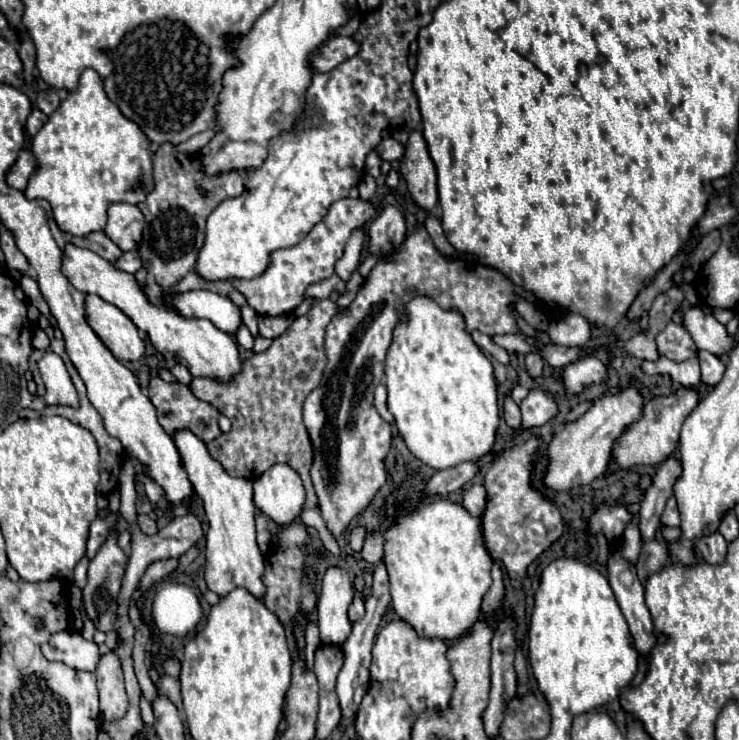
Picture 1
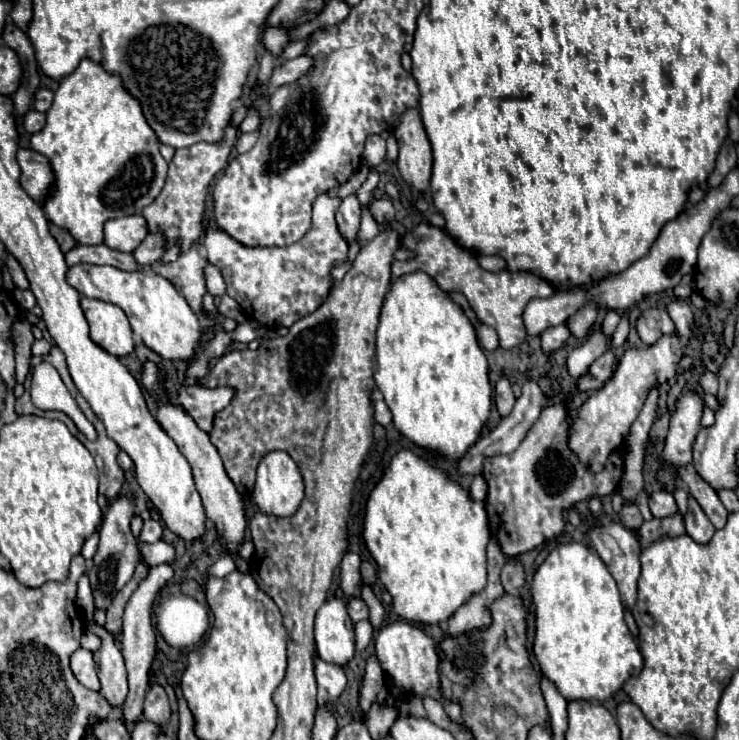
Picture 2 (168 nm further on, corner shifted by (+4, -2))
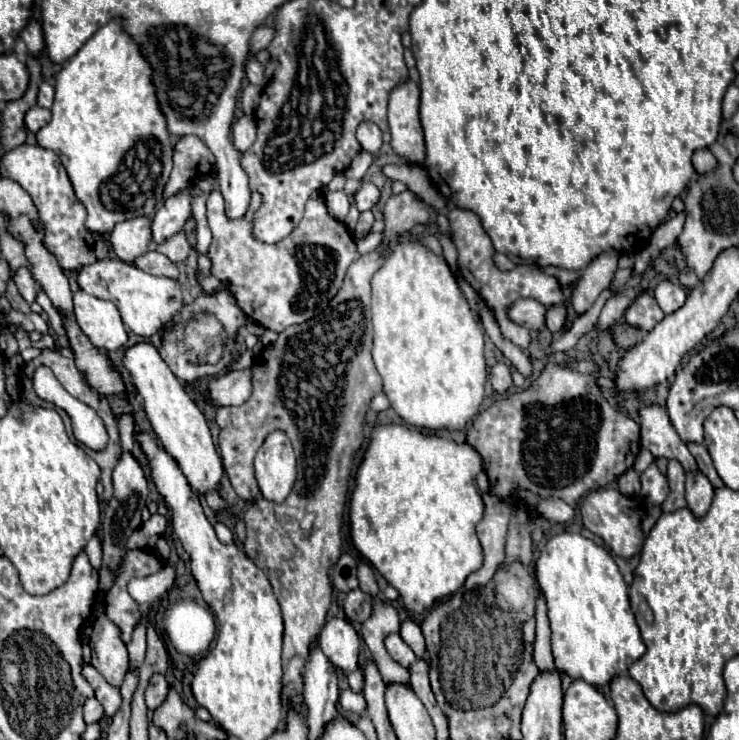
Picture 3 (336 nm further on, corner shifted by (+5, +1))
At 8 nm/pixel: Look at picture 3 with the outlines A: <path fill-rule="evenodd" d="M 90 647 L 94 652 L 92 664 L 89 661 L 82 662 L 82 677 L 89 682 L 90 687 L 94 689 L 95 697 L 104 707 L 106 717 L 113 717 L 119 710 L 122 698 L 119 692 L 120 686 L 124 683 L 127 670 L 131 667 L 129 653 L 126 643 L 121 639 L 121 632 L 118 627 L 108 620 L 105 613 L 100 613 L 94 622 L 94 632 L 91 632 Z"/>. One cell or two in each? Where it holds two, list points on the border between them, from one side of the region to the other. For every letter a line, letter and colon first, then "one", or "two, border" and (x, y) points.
A: two, border (92, 664), (111, 685), (118, 689)

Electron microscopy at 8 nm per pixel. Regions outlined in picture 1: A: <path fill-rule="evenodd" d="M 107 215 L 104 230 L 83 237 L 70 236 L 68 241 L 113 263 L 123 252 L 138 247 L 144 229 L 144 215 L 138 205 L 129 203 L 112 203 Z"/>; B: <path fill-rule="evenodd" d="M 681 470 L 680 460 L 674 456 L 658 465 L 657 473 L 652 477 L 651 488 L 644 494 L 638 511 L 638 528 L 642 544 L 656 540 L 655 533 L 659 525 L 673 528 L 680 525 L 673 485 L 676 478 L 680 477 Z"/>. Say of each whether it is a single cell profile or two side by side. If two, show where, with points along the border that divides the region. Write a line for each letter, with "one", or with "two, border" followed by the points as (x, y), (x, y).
A: two, border (104, 230), (113, 241), (124, 251)
B: two, border (672, 496), (665, 502), (660, 515), (659, 520), (662, 523)

